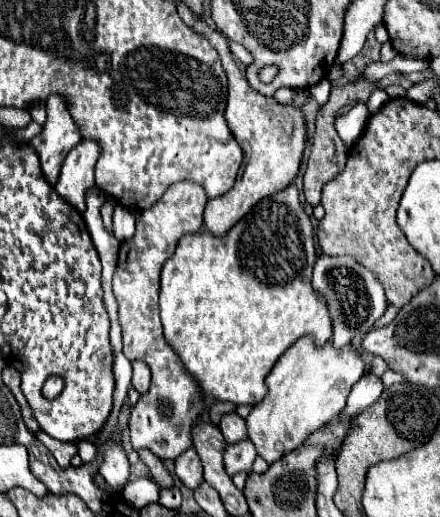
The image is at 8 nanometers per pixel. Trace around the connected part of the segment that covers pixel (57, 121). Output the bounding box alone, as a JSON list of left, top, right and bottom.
[31,94,81,184]

